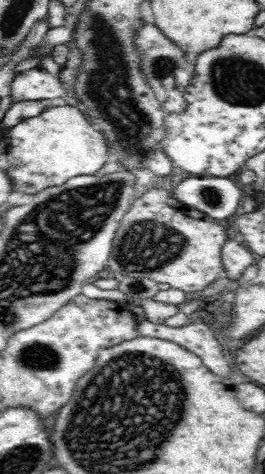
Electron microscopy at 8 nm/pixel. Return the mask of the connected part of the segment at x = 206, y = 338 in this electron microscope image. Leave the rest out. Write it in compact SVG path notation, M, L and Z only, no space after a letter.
M146 319L137 322L136 330L139 336L169 340L187 348L190 352L198 355L204 364L218 376L234 376L234 372L230 370L232 366L226 362L220 340L201 320L188 324L188 326L170 328L162 323L156 324Z

